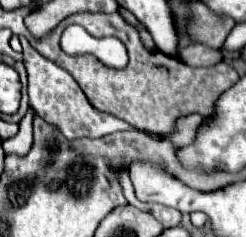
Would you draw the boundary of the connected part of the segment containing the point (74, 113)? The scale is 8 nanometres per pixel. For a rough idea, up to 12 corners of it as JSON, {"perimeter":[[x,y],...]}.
{"perimeter":[[20,36],[30,106],[68,140],[130,124],[98,112],[76,80]]}

